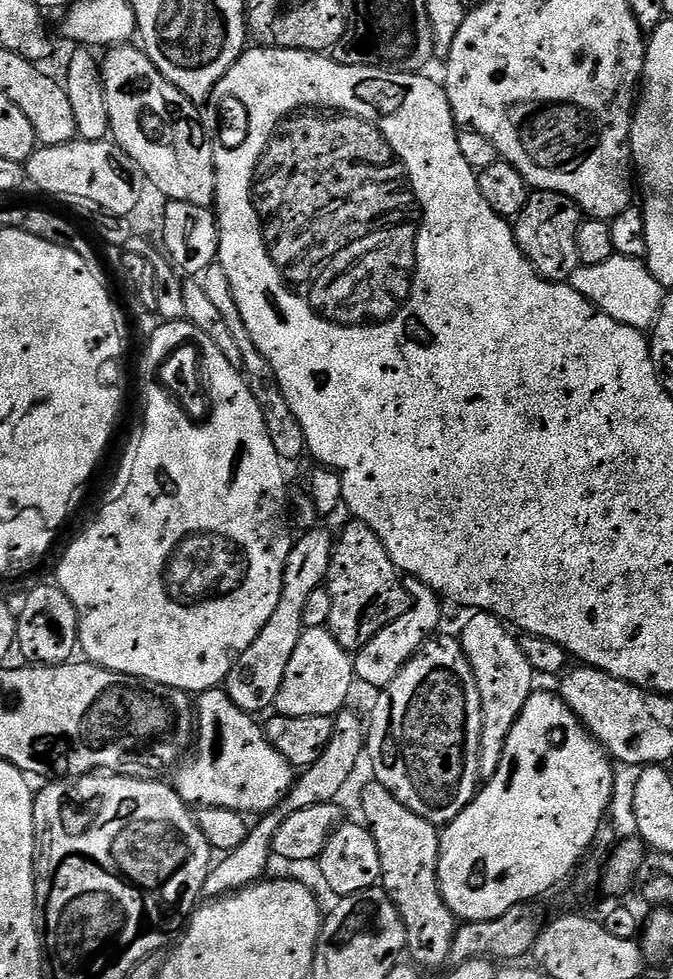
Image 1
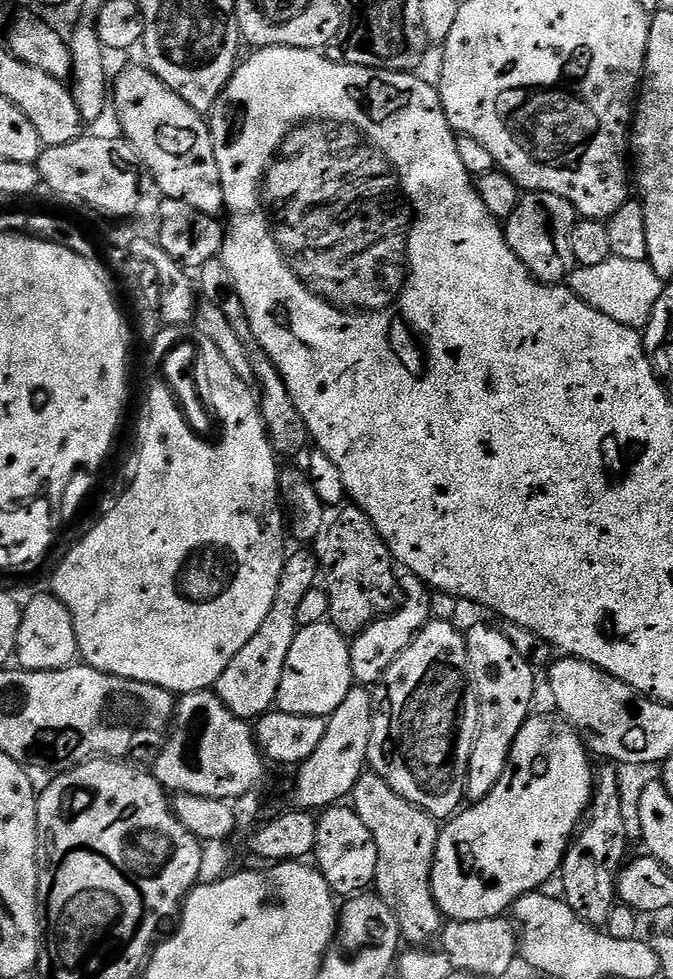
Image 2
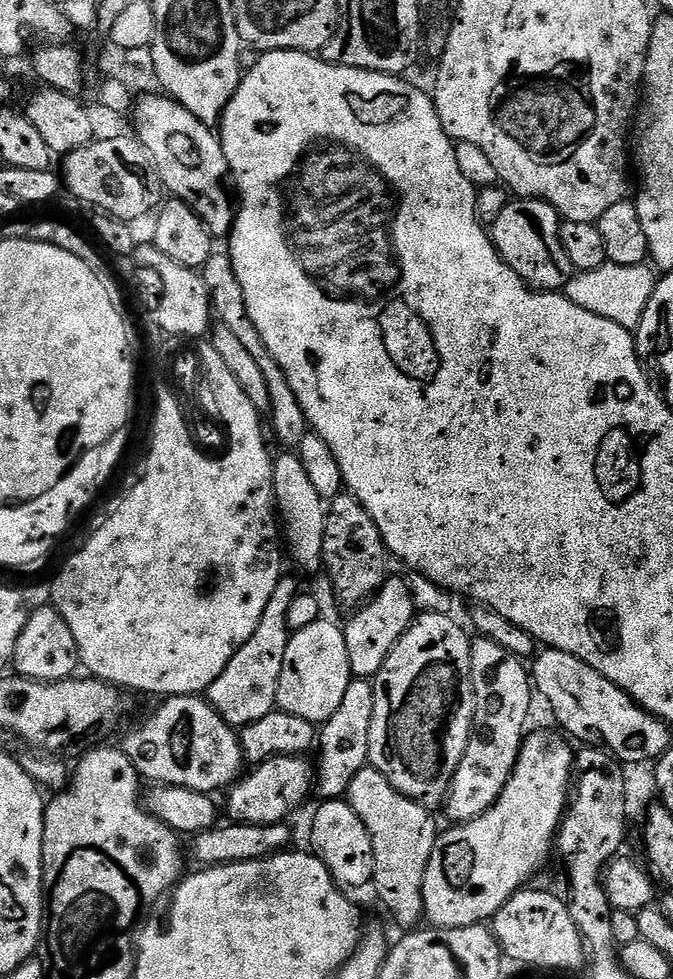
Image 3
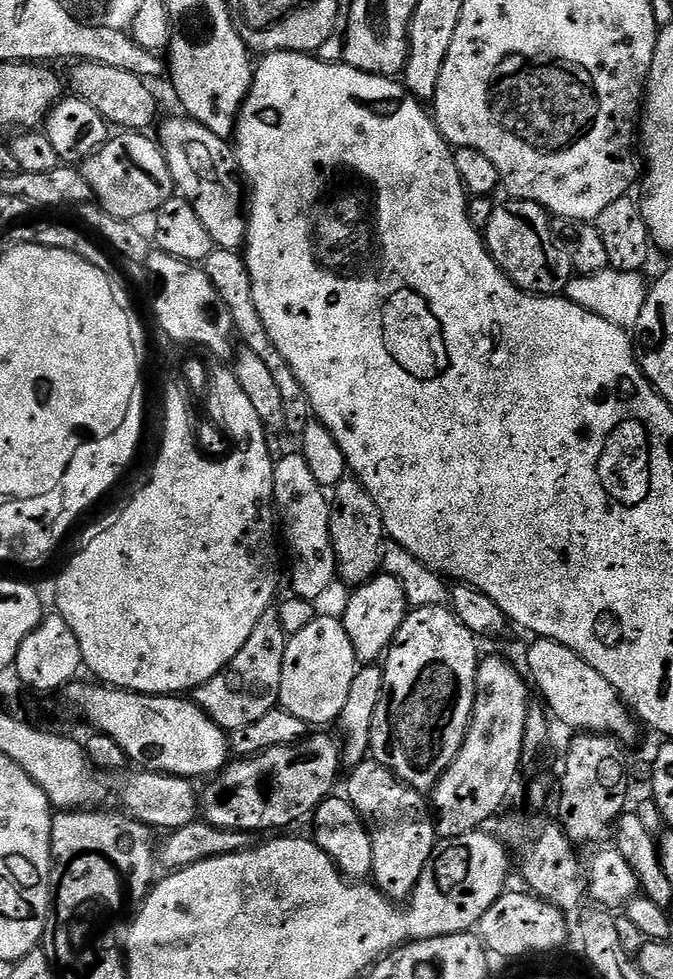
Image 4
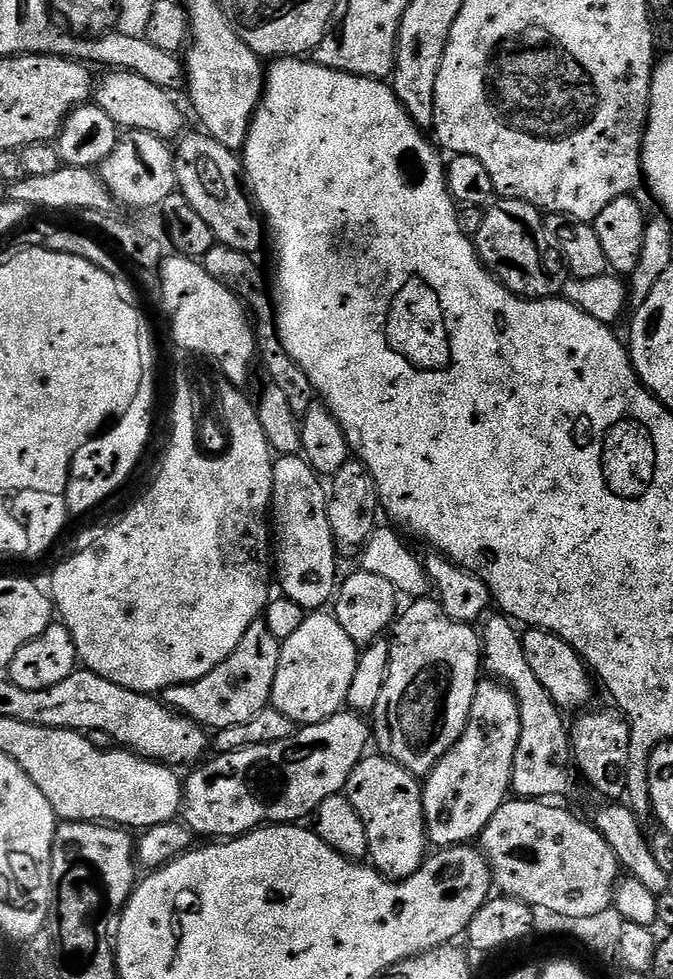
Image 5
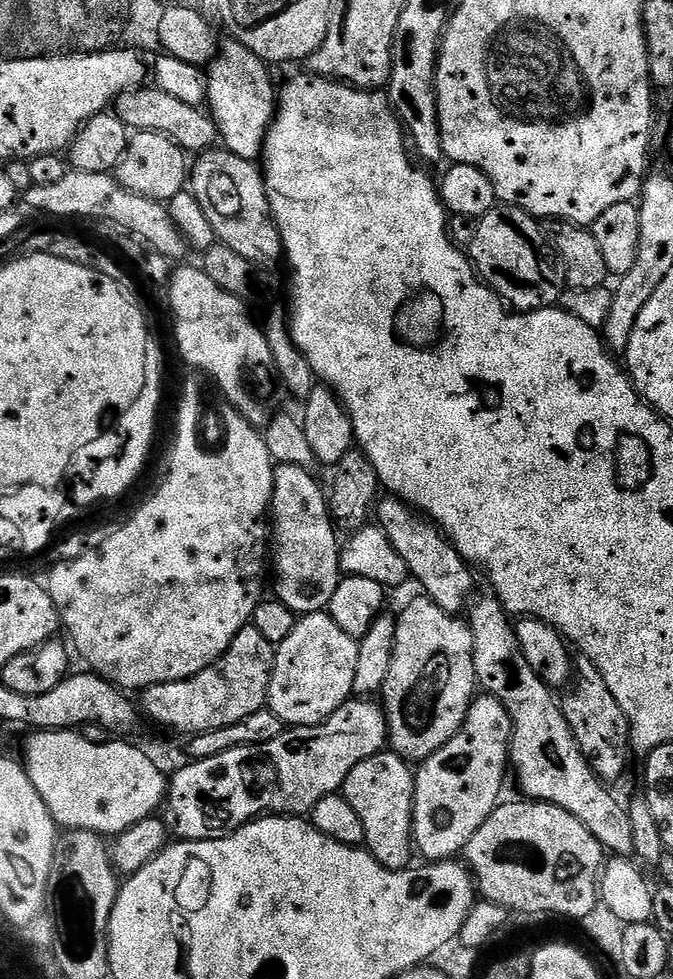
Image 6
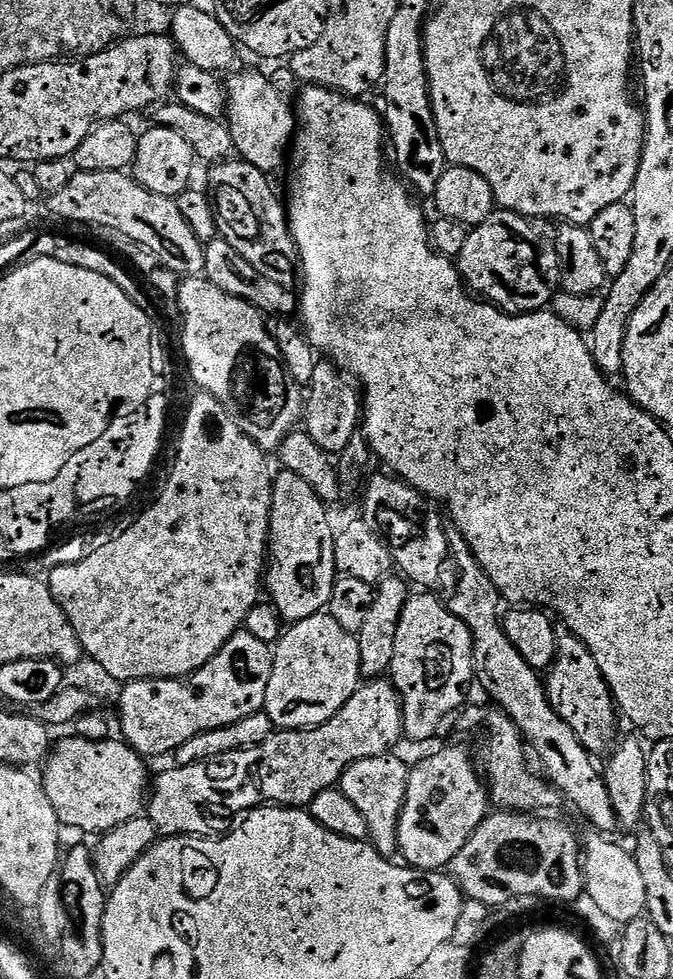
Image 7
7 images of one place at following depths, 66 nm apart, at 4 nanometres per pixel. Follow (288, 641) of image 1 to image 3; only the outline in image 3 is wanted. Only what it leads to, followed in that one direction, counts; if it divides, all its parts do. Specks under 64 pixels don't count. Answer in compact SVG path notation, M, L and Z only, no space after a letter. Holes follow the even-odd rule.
M288 574L281 575L270 602L266 602L266 610L262 610L262 622L258 622L258 630L250 634L250 642L246 642L246 646L242 646L238 654L230 658L226 670L218 674L216 681L207 690L208 703L237 730L258 722L258 718L266 718L266 714L276 708L278 678L282 678L282 658L286 658L290 635L286 610L290 610L290 602L294 602L297 594L295 578Z

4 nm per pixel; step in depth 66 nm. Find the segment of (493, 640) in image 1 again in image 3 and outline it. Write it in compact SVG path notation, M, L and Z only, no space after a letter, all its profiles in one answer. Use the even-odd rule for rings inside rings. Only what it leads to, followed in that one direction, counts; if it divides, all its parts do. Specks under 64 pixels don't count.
M483 638L472 640L472 685L476 695L476 723L448 790L446 809L452 822L478 818L498 802L518 762L529 727L528 715L532 712L534 685L529 669L521 657L510 654L510 650L498 646L498 642Z

